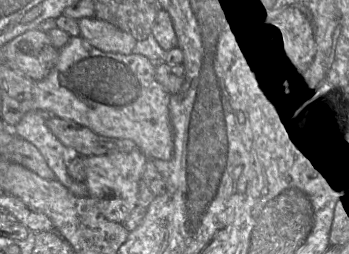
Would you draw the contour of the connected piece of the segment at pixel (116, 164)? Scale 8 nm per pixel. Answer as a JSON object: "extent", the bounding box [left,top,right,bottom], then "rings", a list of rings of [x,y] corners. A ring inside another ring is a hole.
{"extent":[83,151,148,223],"rings":[[[140,151],[83,157],[88,194],[100,212],[112,222],[124,223],[138,205],[138,189],[148,158]]]}

